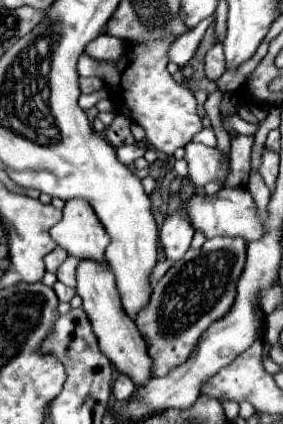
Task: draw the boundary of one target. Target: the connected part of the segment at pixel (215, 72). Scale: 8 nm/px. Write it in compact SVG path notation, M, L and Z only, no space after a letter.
M215 43L205 57L205 75L209 79L219 79L225 73L225 55L223 55L223 45Z

